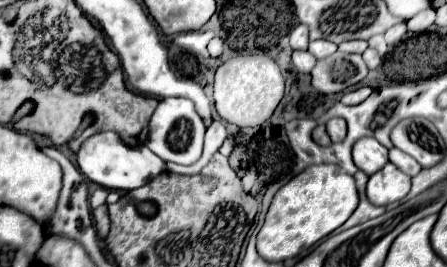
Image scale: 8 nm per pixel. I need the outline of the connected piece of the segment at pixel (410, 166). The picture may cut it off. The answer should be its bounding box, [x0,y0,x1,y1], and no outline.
[390,149,420,177]

